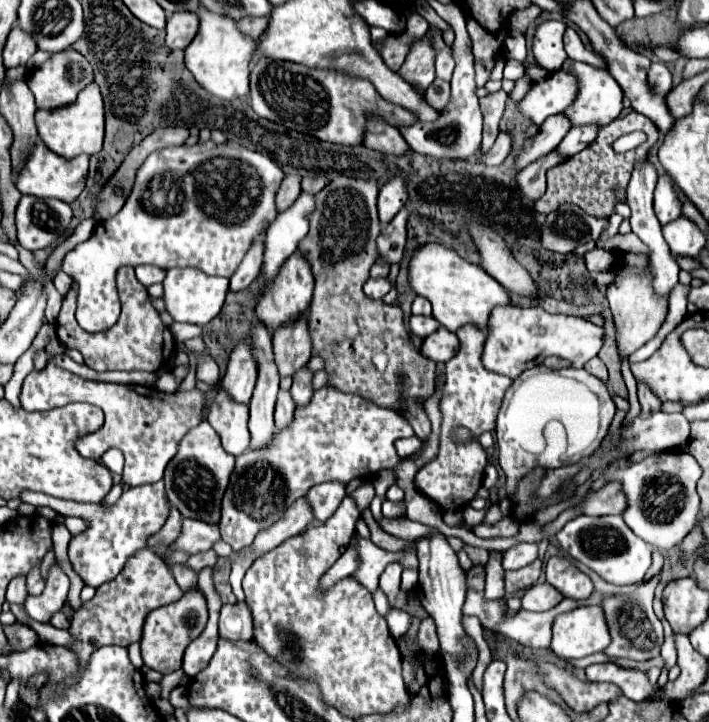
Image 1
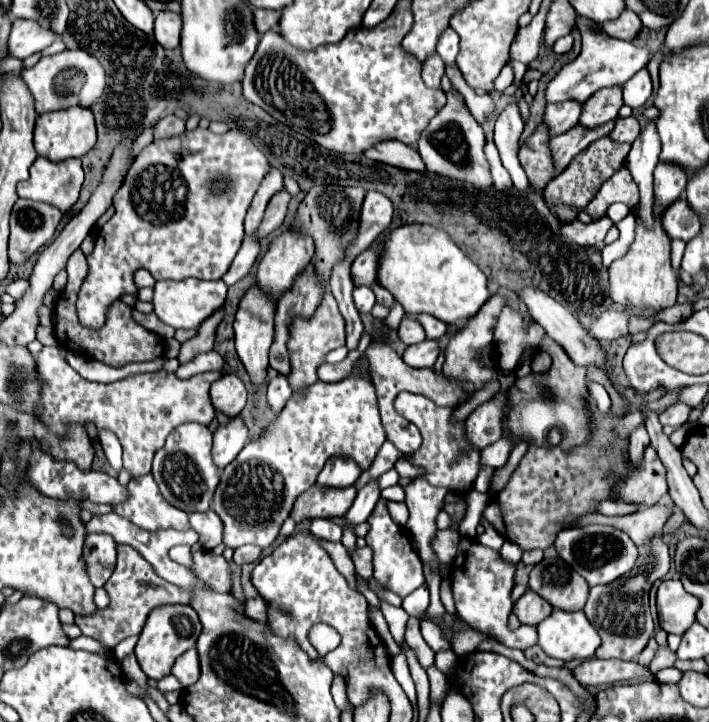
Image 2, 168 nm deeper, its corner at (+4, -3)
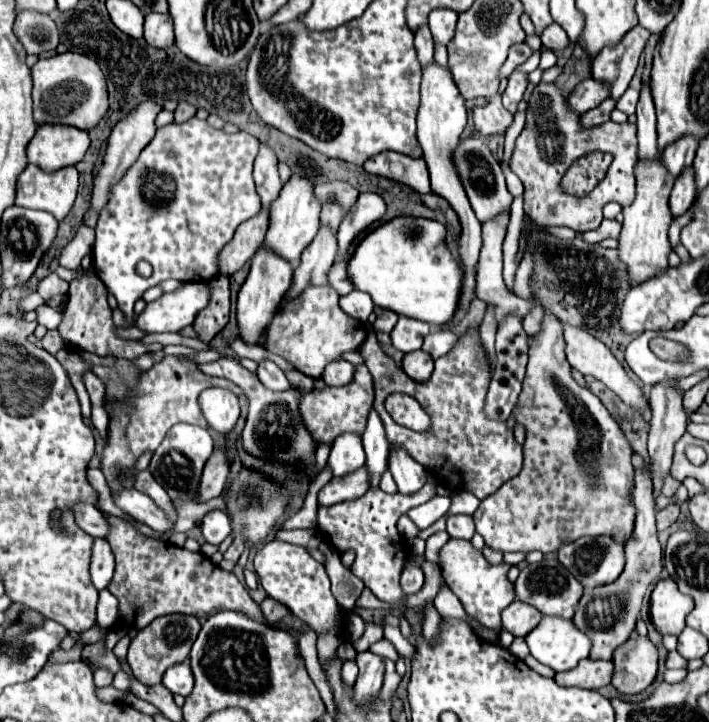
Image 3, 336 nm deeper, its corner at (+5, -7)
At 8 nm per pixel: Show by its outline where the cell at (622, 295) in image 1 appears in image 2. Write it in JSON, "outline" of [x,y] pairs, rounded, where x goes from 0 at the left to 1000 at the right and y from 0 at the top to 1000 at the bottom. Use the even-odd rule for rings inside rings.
{"outline":[[[922,283],[925,316],[908,316],[908,310],[897,310],[897,330],[886,341],[886,349],[866,360],[860,368],[860,410],[869,421],[889,421],[897,427],[925,427],[937,429],[953,421],[953,399],[956,385],[945,366],[945,332],[937,327],[937,316],[931,310],[931,291]]]}

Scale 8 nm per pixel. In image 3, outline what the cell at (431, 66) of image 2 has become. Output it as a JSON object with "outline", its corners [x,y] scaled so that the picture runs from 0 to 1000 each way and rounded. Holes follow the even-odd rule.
{"outline":[[[591,39],[591,44],[585,47],[585,69],[588,69],[588,80],[594,86],[594,91],[605,91],[611,89],[611,50],[605,44],[605,39]]]}

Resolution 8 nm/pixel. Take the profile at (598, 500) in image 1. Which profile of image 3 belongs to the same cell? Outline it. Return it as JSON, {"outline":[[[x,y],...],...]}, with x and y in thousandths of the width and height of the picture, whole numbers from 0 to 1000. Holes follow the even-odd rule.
{"outline":[[[949,529],[941,532],[927,532],[918,540],[918,568],[921,568],[921,579],[918,579],[918,596],[915,596],[915,643],[918,643],[918,659],[921,659],[921,679],[924,684],[932,681],[935,676],[935,665],[944,659],[944,648],[946,648],[946,632],[949,632],[949,615],[955,609],[955,604],[966,601],[966,587],[969,587],[969,576],[963,576],[963,565],[961,565],[961,554],[963,546],[952,543]]]}

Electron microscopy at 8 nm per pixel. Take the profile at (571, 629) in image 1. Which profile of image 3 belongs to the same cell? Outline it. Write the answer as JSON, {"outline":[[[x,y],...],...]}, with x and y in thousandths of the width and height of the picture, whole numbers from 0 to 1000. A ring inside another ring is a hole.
{"outline":[[[766,853],[760,867],[740,881],[740,889],[749,909],[783,931],[811,925],[834,903],[834,884],[808,859],[788,853]]]}

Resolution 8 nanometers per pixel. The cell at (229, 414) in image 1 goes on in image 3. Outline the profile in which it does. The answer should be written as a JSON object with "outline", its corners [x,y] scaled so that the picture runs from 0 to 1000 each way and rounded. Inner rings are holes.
{"outline":[[[300,623],[295,632],[286,659],[283,659],[283,673],[281,673],[281,693],[278,695],[292,695],[298,690],[306,690],[315,684],[320,659],[323,659],[326,643],[320,634],[320,623]]]}

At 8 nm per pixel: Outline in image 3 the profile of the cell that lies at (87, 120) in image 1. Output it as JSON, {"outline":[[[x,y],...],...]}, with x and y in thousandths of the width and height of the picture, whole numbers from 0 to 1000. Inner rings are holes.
{"outline":[[[58,172],[41,197],[38,219],[63,238],[78,238],[109,227],[120,216],[126,199],[126,186],[114,177],[94,172]]]}

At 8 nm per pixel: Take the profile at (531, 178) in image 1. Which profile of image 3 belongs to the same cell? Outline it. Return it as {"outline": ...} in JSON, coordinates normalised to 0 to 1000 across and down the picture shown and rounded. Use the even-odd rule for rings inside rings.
{"outline":[[[850,139],[842,150],[836,150],[834,155],[828,155],[828,158],[822,158],[819,161],[819,175],[825,177],[825,180],[831,180],[831,177],[839,177],[839,175],[845,175],[845,172],[850,172],[850,169],[859,169],[862,163],[862,152],[867,150],[867,144],[862,144],[862,139]]]}

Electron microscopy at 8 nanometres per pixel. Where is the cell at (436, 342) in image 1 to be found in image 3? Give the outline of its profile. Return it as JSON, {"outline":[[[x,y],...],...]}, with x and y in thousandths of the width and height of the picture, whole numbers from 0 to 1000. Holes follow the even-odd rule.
{"outline":[[[597,485],[574,488],[574,490],[568,493],[568,507],[566,507],[566,510],[568,510],[571,518],[580,521],[583,526],[597,529],[597,526],[602,526],[602,524],[608,521],[608,515],[611,515],[611,496],[608,496],[602,488],[597,488]]]}

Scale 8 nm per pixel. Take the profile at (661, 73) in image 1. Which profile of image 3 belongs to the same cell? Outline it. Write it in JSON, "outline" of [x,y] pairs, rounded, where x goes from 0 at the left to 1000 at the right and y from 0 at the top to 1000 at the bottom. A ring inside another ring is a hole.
{"outline":[[[884,122],[884,127],[876,133],[876,139],[870,141],[870,150],[882,158],[893,158],[896,155],[896,147],[898,147],[898,139],[901,139],[901,125],[896,122]]]}

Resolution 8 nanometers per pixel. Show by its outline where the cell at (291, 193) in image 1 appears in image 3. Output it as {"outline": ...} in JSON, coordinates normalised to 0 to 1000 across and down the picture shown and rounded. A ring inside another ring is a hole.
{"outline":[[[368,291],[354,305],[346,305],[334,316],[331,332],[326,332],[326,338],[320,338],[320,343],[315,343],[315,355],[312,355],[315,377],[312,380],[317,380],[317,382],[331,380],[368,343],[377,316],[379,316],[377,291]]]}

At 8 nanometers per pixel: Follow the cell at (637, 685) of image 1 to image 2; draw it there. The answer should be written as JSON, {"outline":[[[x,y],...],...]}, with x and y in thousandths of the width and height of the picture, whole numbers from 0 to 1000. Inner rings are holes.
{"outline":[[[832,911],[824,914],[818,922],[807,928],[810,939],[821,950],[843,950],[843,947],[869,947],[869,945],[886,945],[894,939],[903,942],[922,942],[914,928],[897,917],[880,917],[880,914],[846,914]]]}

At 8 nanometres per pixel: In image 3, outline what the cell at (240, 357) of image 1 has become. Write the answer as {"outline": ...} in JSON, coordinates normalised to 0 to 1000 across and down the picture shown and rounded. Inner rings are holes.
{"outline":[[[292,537],[281,548],[281,560],[292,587],[317,601],[326,598],[337,579],[337,551],[317,537]]]}

